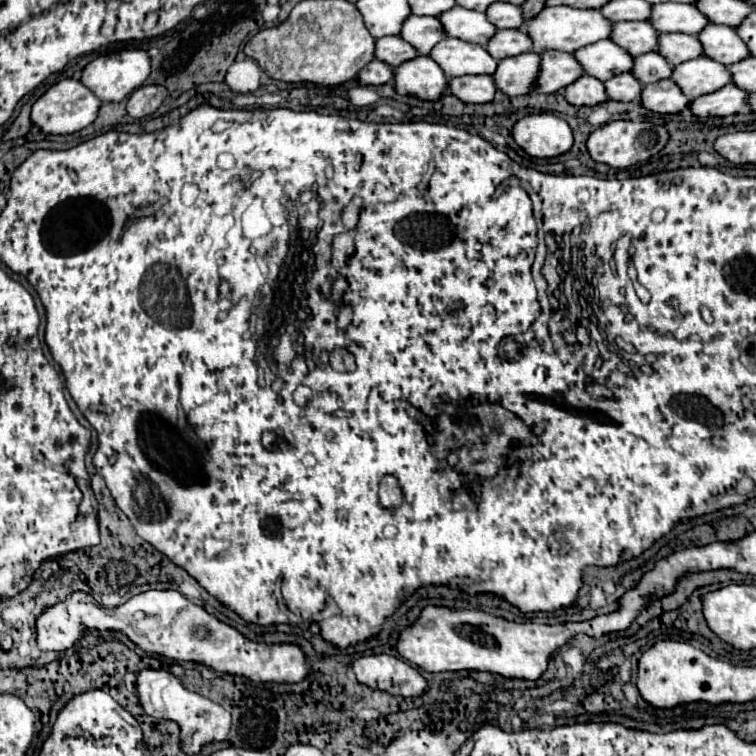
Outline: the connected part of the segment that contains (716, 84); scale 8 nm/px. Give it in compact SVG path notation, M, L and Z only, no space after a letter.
M699 56L675 66L671 80L675 80L675 84L687 98L697 98L729 84L731 74L723 64L713 62L707 56Z

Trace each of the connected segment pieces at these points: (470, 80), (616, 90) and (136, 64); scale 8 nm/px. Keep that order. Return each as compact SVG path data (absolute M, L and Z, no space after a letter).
M457 76L447 82L449 92L467 104L485 104L493 100L495 82L491 76Z
M631 72L613 76L603 86L607 88L609 100L617 100L617 102L633 102L633 100L639 100L639 94L641 94L641 84L633 78Z
M121 50L121 52L113 52L113 54L91 60L81 72L81 82L87 88L91 88L91 92L95 92L99 100L121 102L147 80L149 72L151 72L151 66L149 66L149 56L145 50Z

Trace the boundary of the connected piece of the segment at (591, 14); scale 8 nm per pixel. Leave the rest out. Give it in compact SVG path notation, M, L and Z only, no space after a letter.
M553 6L543 8L537 16L531 20L525 20L527 36L531 36L531 52L543 54L545 50L559 50L559 52L575 52L577 48L583 48L587 44L593 44L597 40L605 40L611 34L609 20L603 18L599 10L577 10L571 6Z

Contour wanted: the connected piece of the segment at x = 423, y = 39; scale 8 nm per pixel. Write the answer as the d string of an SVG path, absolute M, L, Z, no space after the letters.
M411 14L399 32L413 48L419 48L419 54L429 54L431 48L443 40L443 26L435 16L415 16Z

